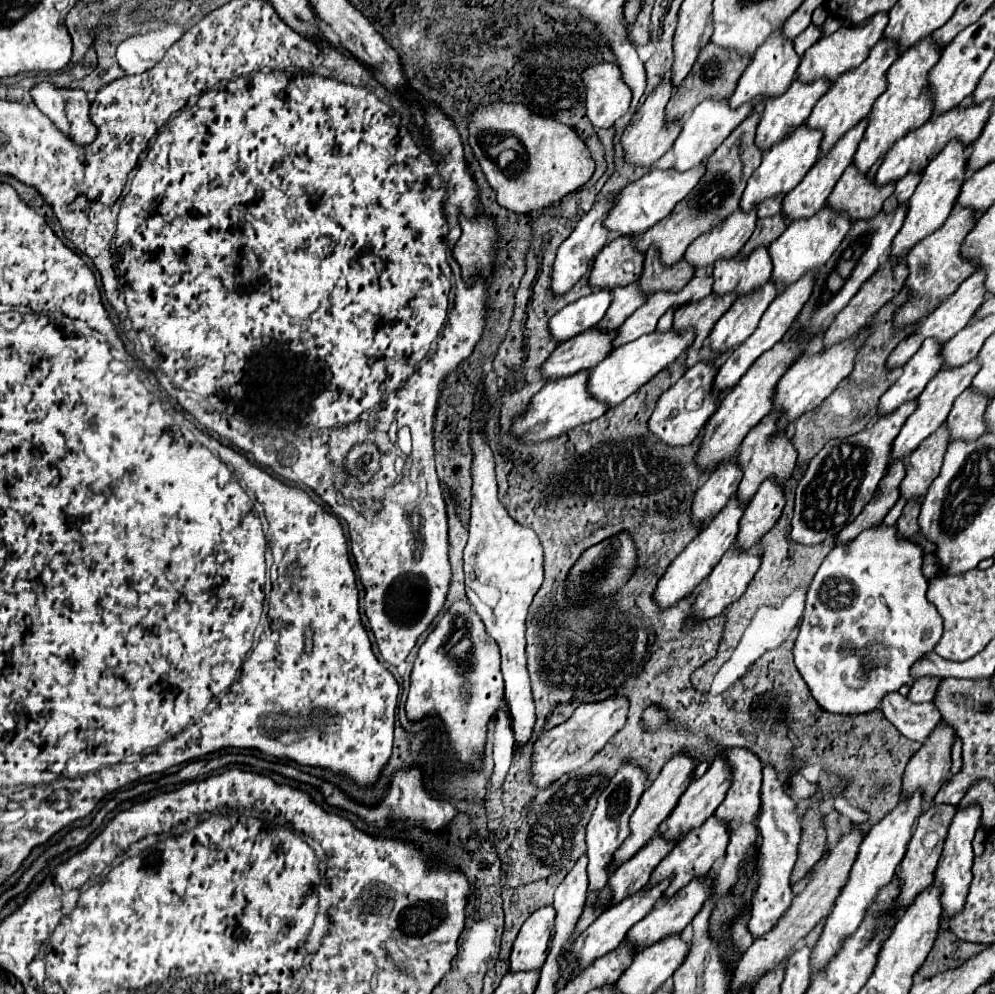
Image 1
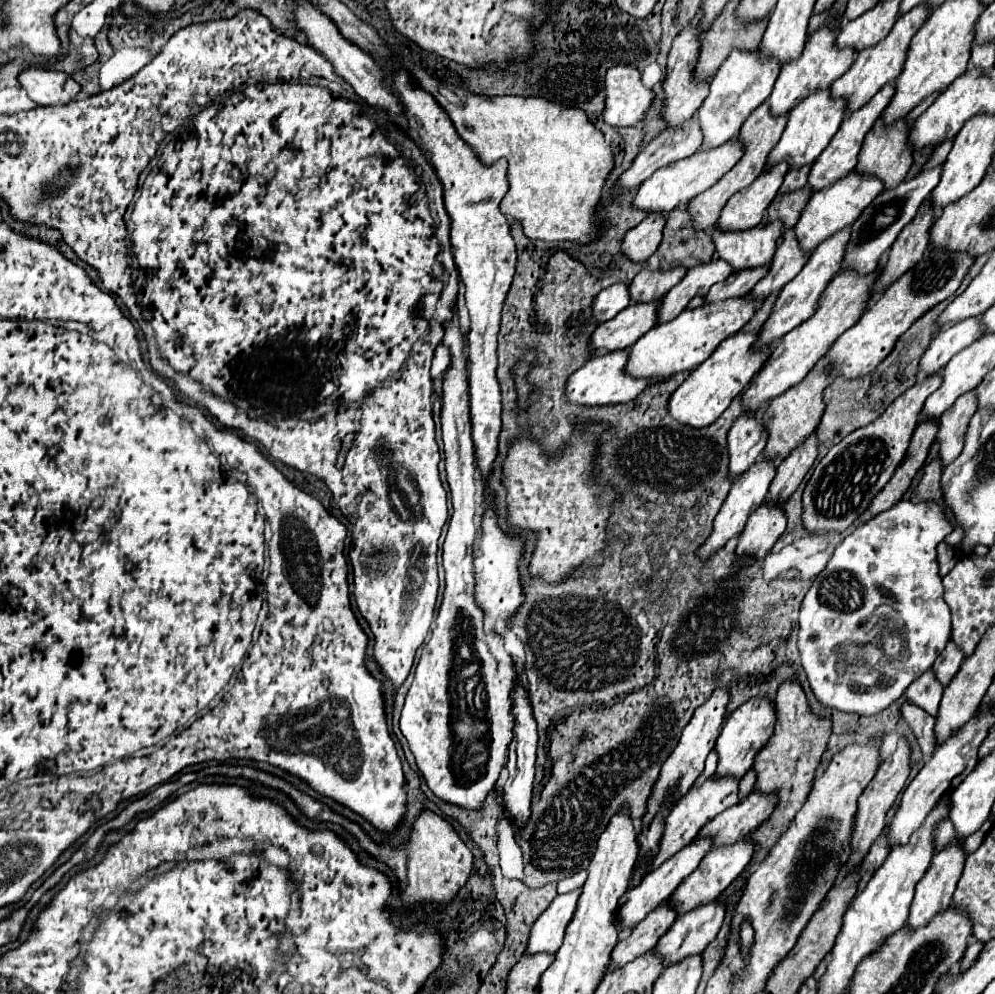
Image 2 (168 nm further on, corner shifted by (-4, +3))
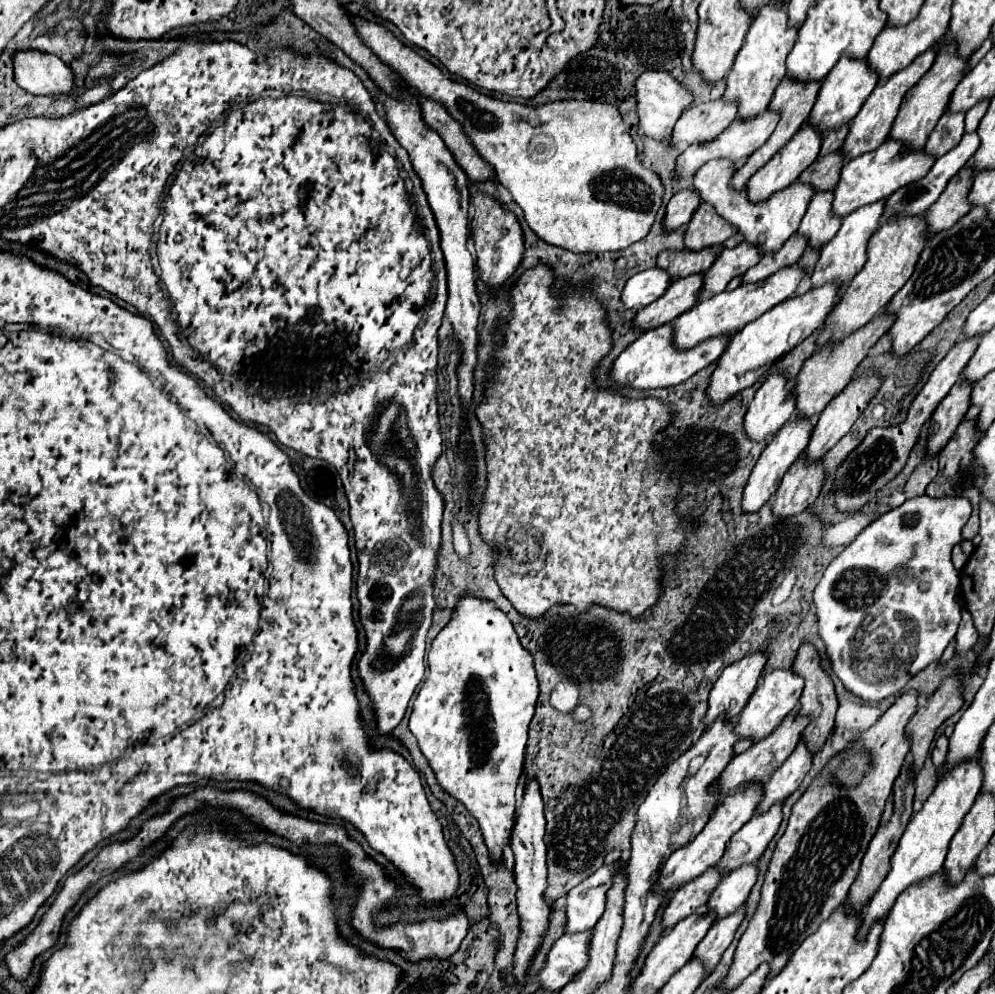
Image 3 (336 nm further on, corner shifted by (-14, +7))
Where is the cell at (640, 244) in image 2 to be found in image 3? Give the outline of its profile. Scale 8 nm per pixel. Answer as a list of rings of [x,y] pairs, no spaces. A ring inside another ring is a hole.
[[[684,187],[682,191],[678,191],[668,207],[666,207],[666,219],[664,219],[664,225],[668,229],[678,229],[682,225],[686,225],[690,219],[692,219],[692,213],[698,209],[700,205],[700,195],[692,189],[692,187]]]

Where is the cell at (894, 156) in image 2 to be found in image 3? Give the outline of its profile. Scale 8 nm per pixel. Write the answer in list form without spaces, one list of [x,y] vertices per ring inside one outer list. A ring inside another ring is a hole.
[[[940,49],[930,71],[906,93],[900,113],[892,125],[890,137],[904,141],[904,145],[910,149],[922,149],[928,141],[930,131],[934,129],[938,119],[946,113],[952,91],[956,89],[960,79],[966,75],[966,69],[968,69],[968,61],[960,61],[960,57],[956,57],[956,53],[952,53],[952,49]]]

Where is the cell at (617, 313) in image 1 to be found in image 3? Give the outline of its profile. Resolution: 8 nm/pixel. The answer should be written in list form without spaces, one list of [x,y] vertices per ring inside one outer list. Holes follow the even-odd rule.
[[[708,247],[700,251],[674,251],[674,253],[662,253],[658,255],[658,267],[666,269],[674,279],[688,277],[694,273],[704,273],[712,261],[716,261],[716,253],[720,253],[720,247]]]

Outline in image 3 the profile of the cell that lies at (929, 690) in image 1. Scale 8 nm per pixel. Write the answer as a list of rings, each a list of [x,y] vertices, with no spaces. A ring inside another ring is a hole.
[[[962,611],[962,623],[960,623],[960,629],[956,633],[956,653],[968,653],[972,649],[972,645],[978,641],[978,633],[976,633],[976,627],[972,625],[972,615],[966,611]]]

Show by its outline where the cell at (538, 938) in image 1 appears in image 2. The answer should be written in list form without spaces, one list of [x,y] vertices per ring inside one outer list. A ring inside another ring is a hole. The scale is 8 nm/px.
[[[576,889],[574,893],[558,895],[550,903],[550,907],[534,921],[528,937],[528,945],[526,945],[526,955],[534,955],[534,953],[554,955],[560,949],[564,929],[572,919],[578,895],[580,895],[580,889]]]

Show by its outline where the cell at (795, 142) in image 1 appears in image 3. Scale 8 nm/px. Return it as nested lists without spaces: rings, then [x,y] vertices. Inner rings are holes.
[[[840,59],[832,73],[828,73],[828,77],[824,77],[822,81],[822,89],[818,93],[818,101],[810,113],[810,123],[812,125],[818,125],[818,129],[822,133],[828,133],[832,131],[834,127],[840,127],[848,121],[852,121],[856,117],[856,113],[860,111],[862,103],[868,99],[868,95],[874,91],[874,87],[878,85],[880,77],[876,75],[876,71],[870,69],[868,61],[866,59]]]

